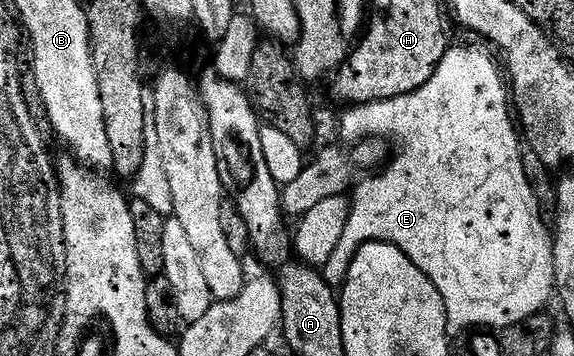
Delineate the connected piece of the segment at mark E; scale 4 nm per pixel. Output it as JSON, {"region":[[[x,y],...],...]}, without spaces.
{"region":[[[453,45],[441,58],[431,80],[428,80],[428,83],[422,85],[416,92],[393,97],[392,100],[369,102],[343,109],[346,111],[342,114],[342,134],[349,141],[346,141],[347,143],[355,144],[370,138],[385,140],[399,138],[402,141],[402,151],[389,159],[388,165],[385,167],[387,170],[383,174],[378,174],[375,178],[368,178],[372,176],[363,177],[366,179],[362,183],[359,181],[353,187],[354,198],[352,197],[350,202],[350,215],[344,228],[344,234],[340,236],[340,244],[336,248],[336,252],[332,252],[332,258],[326,262],[324,267],[326,283],[335,288],[341,287],[342,283],[346,281],[346,273],[356,252],[365,242],[387,242],[400,248],[400,252],[404,252],[404,256],[408,256],[408,260],[412,260],[412,264],[416,264],[416,268],[420,268],[420,272],[424,272],[424,276],[428,276],[428,280],[432,280],[432,284],[436,284],[436,292],[440,292],[440,296],[444,300],[446,325],[451,331],[466,330],[469,326],[478,326],[474,328],[515,326],[521,322],[529,322],[531,318],[535,318],[546,308],[545,305],[549,298],[553,297],[556,288],[554,240],[551,231],[549,229],[546,231],[546,222],[542,219],[538,198],[534,195],[534,190],[526,174],[520,152],[522,142],[512,115],[510,96],[507,96],[504,84],[506,85],[505,79],[502,80],[497,64],[484,51],[470,46],[454,47]]]}

